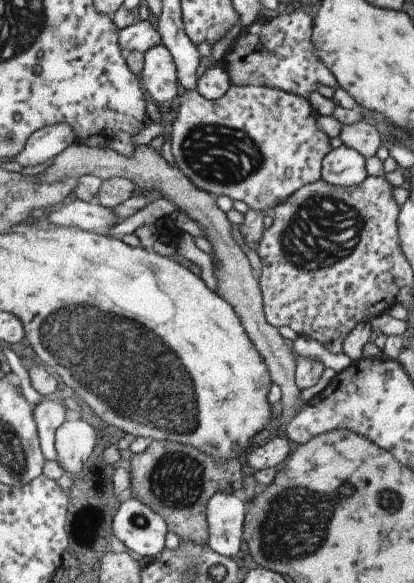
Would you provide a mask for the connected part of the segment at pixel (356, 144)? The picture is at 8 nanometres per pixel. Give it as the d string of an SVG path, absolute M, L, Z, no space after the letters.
M365 121L342 124L338 137L343 145L358 152L364 159L373 156L379 145L383 144L379 132Z

